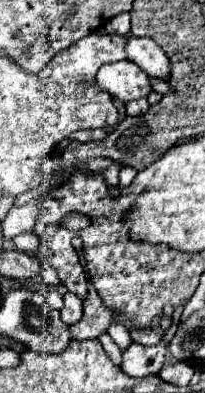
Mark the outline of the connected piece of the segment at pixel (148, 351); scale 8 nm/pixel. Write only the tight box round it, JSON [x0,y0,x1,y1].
[121,305,184,377]

